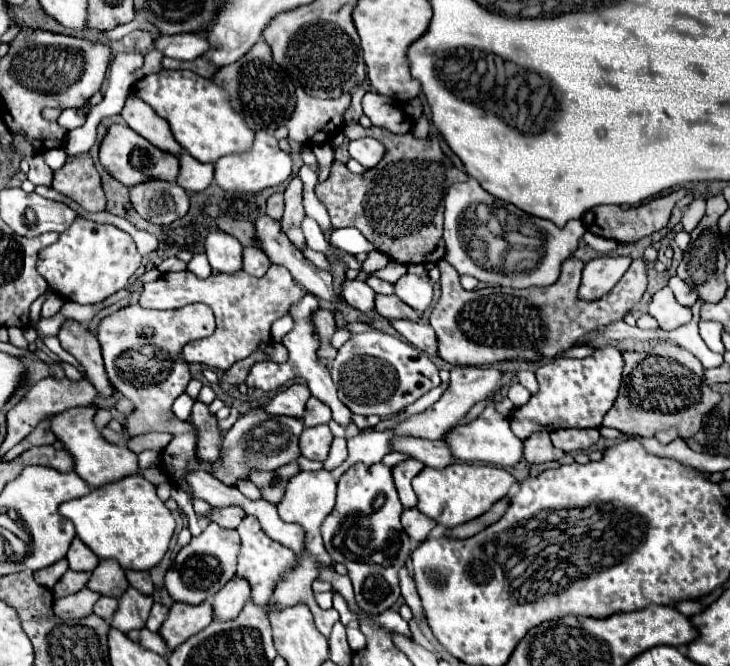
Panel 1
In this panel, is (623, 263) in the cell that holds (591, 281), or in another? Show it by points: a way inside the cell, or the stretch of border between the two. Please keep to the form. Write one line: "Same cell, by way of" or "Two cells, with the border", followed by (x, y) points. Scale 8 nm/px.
Same cell, by way of (606, 272)

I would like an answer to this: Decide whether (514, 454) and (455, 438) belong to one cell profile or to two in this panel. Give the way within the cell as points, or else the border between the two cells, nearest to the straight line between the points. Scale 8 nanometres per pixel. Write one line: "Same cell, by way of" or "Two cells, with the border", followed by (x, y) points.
Same cell, by way of (471, 454)

